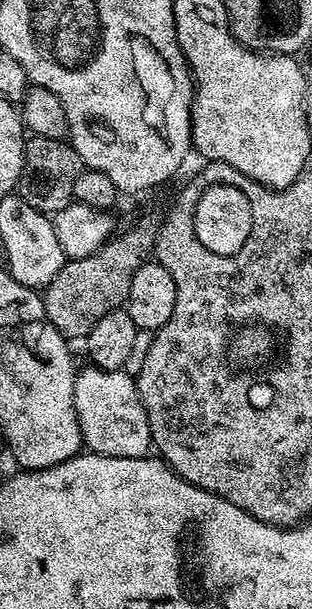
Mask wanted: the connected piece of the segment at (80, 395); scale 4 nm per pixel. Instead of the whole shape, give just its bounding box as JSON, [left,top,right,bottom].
[73,368,152,457]

